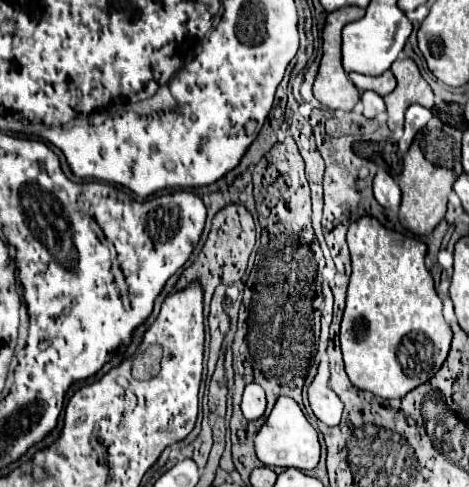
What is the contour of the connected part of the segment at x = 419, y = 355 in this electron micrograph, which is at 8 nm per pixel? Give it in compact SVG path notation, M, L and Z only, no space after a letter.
M356 220L350 226L372 226L372 240L348 240L352 276L340 326L346 374L360 390L368 390L380 398L402 398L440 370L452 342L452 330L442 316L442 300L438 298L432 274L424 264L428 248L416 238L384 228L378 220Z

